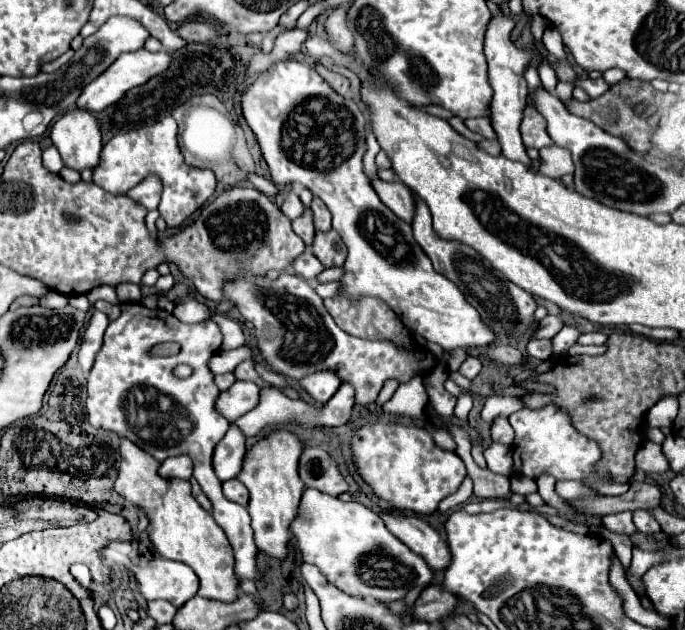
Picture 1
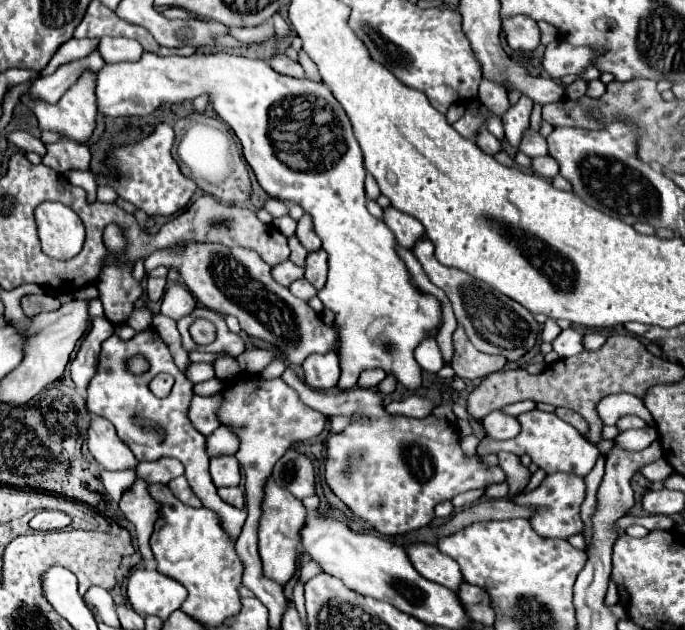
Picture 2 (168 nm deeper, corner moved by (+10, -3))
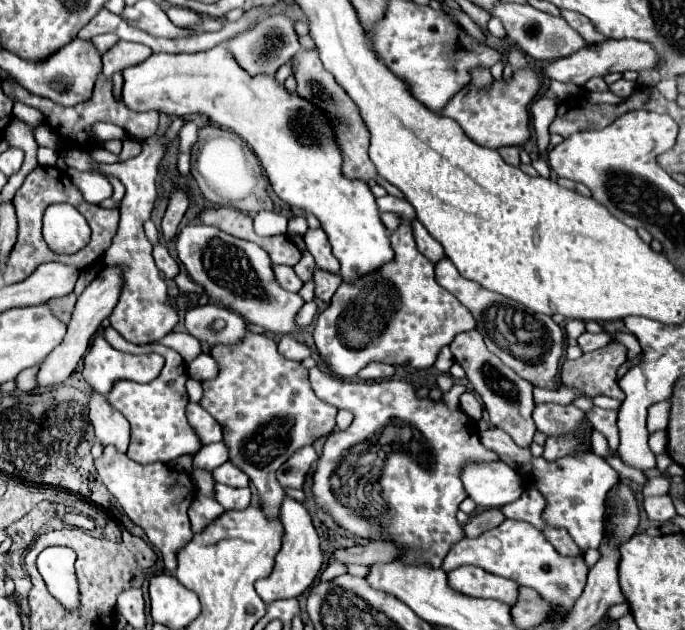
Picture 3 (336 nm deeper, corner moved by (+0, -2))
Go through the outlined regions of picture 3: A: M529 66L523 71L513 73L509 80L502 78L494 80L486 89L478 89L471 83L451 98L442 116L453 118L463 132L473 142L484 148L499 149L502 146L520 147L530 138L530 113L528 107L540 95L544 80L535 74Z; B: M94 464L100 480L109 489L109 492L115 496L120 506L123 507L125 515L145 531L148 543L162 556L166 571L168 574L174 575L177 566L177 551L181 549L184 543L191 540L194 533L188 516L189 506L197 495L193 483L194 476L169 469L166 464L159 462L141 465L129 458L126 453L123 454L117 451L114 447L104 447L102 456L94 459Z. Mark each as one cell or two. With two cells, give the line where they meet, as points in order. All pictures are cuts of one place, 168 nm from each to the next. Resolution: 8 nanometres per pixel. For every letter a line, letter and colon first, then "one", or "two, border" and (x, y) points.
A: one
B: one

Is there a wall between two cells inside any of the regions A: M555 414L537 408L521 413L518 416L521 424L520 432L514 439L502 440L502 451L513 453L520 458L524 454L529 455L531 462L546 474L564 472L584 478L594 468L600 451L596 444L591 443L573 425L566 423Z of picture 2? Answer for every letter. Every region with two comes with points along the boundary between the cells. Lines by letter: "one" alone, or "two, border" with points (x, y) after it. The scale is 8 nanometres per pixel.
A: one

